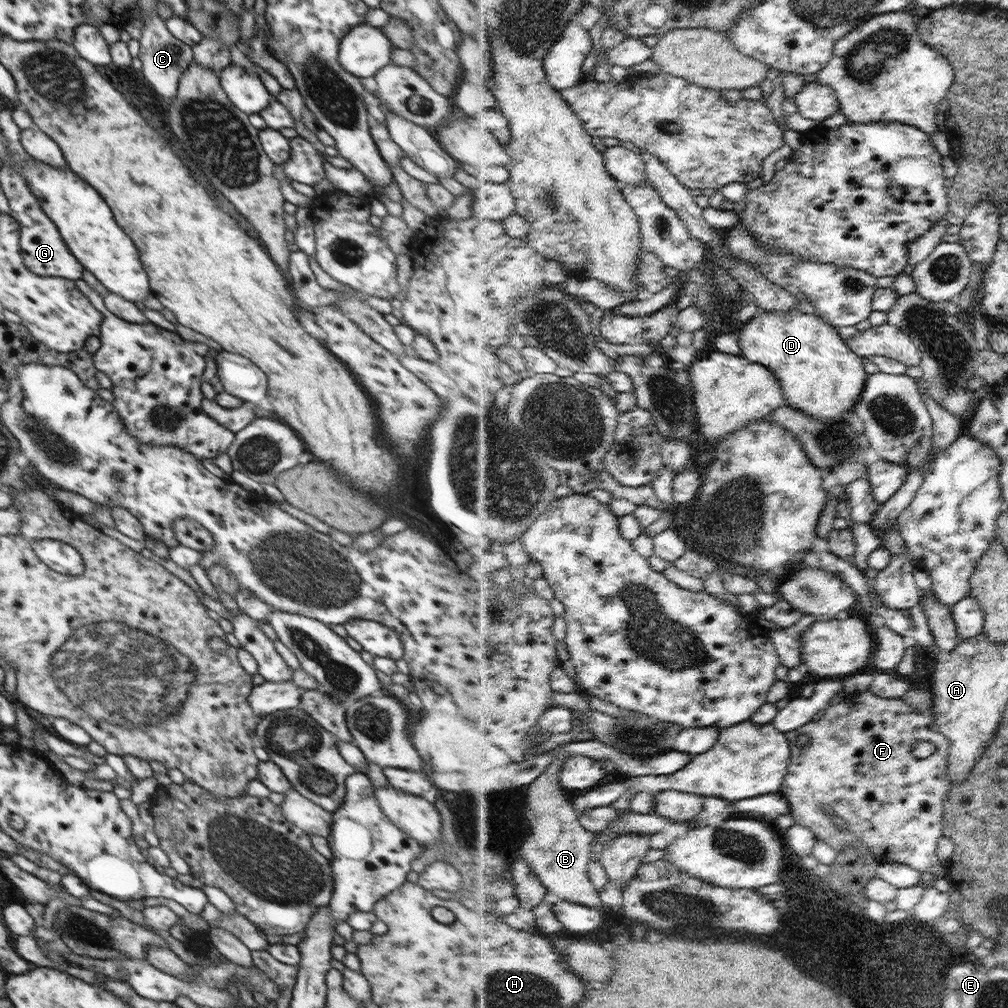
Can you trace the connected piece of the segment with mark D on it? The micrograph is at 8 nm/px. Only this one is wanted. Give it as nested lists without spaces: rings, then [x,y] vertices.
[[[800,308],[792,312],[758,312],[756,316],[740,331],[743,354],[768,366],[780,377],[787,404],[834,424],[843,421],[850,411],[855,411],[870,374],[864,357],[840,336],[838,328],[817,313],[806,314]]]

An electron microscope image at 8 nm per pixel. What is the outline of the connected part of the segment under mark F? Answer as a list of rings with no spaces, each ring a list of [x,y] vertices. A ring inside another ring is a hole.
[[[867,690],[863,693],[852,693],[848,695],[844,701],[832,705],[823,715],[811,720],[808,724],[802,726],[802,728],[787,733],[787,737],[793,746],[793,761],[781,792],[790,799],[792,805],[791,814],[797,823],[814,829],[820,841],[823,840],[831,844],[840,852],[853,845],[857,845],[857,843],[864,843],[875,854],[879,862],[908,864],[910,867],[921,872],[934,873],[940,876],[940,878],[947,878],[949,868],[946,868],[938,860],[938,856],[936,856],[936,844],[938,844],[938,840],[942,836],[942,828],[946,828],[946,826],[942,826],[942,814],[946,814],[946,808],[942,808],[942,804],[946,804],[944,798],[949,793],[948,790],[951,790],[947,770],[951,742],[939,729],[932,711],[921,713],[914,706],[906,704],[902,698],[886,698],[876,694],[874,691]],[[919,743],[931,745],[934,748],[933,753],[926,758],[920,758],[915,753],[915,748]]]

